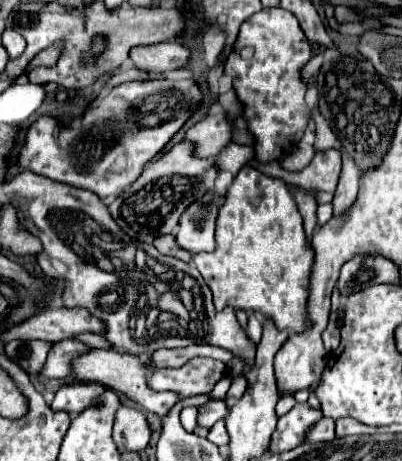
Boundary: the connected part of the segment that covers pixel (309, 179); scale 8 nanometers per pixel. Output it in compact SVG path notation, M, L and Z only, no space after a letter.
M329 149L323 153L315 153L313 161L303 171L285 171L279 161L261 163L261 173L269 177L279 177L287 185L299 185L305 189L319 189L319 191L335 191L341 171L341 153L337 149Z

